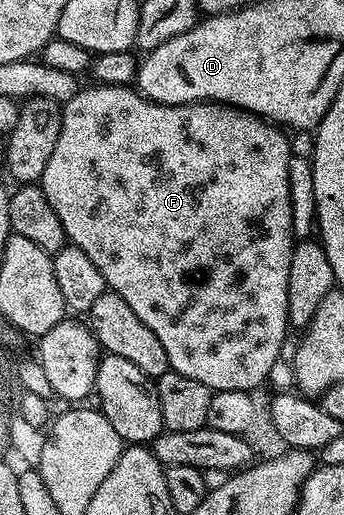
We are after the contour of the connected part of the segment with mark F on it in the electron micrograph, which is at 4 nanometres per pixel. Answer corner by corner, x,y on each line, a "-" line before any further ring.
85,85
70,101
63,103
62,128
58,136
58,144
54,144
54,152
50,152
50,160
46,160
46,172
42,172
38,183
46,192
46,200
50,200
50,208
54,208
54,212
58,212
58,220
62,220
62,228
66,232
68,242
73,246
82,248
82,252
86,252
86,256
90,256
90,260
94,260
94,264
98,267
98,272
102,272
105,287
114,291
118,296
122,296
122,300
126,300
126,304
130,304
130,308
134,311
134,316
138,316
138,320
142,320
142,324
146,324
146,328
150,328
150,332
154,332
154,336
158,336
158,341
161,342
162,348
166,348
166,360
169,367
174,372
178,372
182,376
190,376
190,380
198,380
198,384
206,384
206,388
213,392
217,390
255,391
255,386
262,385
267,380
268,373
275,368
276,361
280,358
280,349
284,346
284,337
290,332
287,316
287,285
289,283
294,237
292,231
290,180
287,178
287,172
290,169
290,160
294,155
294,149
288,143
287,136
284,135
287,133
279,125
261,118
258,114
249,114
246,110
233,108
227,104
217,104
215,102
158,104
154,100
150,100
145,94
141,94
139,90
131,85
91,85

